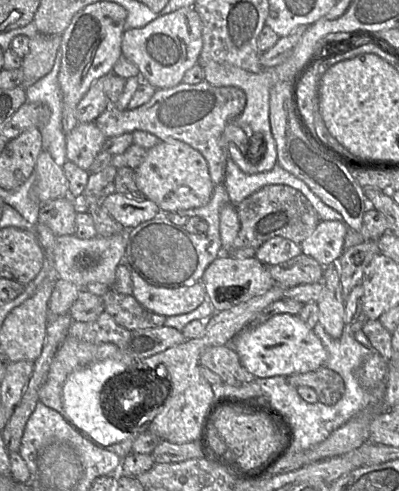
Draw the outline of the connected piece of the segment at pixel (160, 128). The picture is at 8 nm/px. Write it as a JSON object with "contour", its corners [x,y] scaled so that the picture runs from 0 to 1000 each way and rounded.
{"contour":[[[514,163],[494,171],[454,167],[431,179],[393,181],[368,210],[338,222],[273,218],[236,248],[268,283],[356,265],[381,271],[404,287],[449,285],[476,295],[516,324],[529,367],[541,377],[561,365],[561,263],[576,244],[609,226],[614,212],[617,193],[602,179],[541,177]]]}

